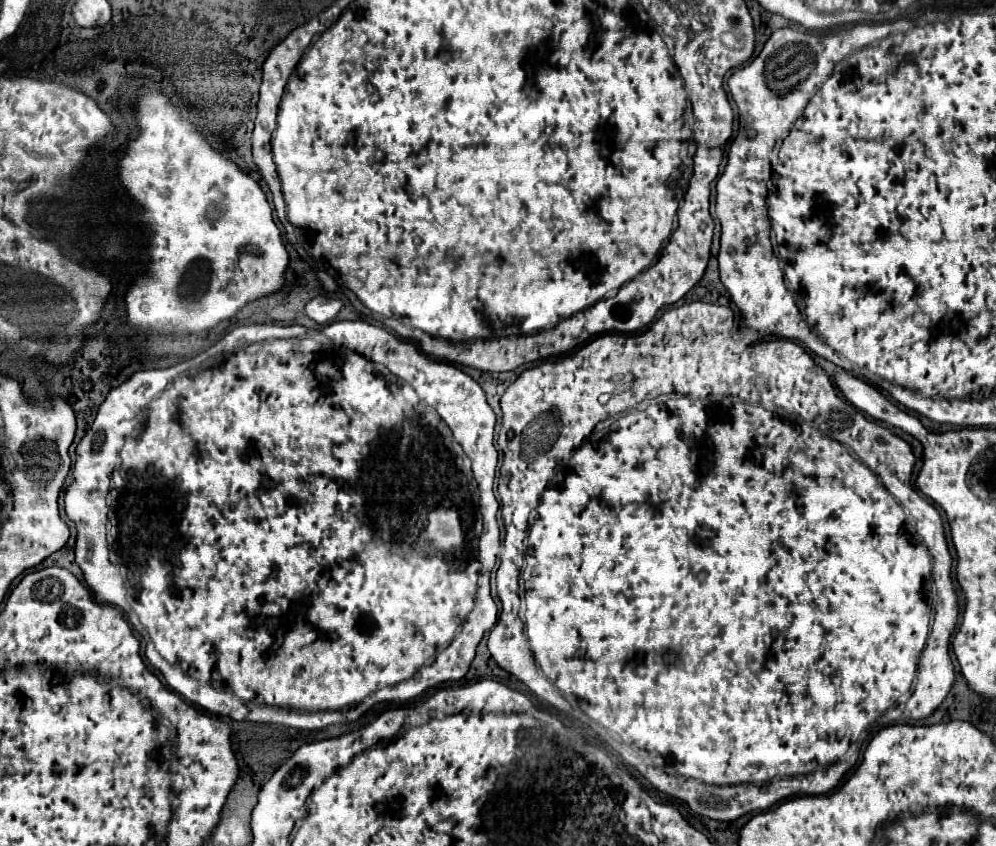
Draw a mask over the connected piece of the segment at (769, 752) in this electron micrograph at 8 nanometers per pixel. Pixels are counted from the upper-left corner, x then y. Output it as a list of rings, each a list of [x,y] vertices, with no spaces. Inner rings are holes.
[[[702,301],[684,303],[664,311],[658,321],[654,321],[648,329],[640,333],[632,333],[628,337],[610,335],[610,333],[598,335],[596,339],[584,343],[572,353],[566,353],[554,361],[540,363],[524,371],[506,389],[506,393],[500,399],[504,417],[498,433],[498,445],[504,453],[504,461],[500,467],[498,495],[500,495],[502,521],[506,529],[504,551],[500,555],[500,567],[496,571],[496,591],[502,601],[502,613],[488,639],[488,649],[502,669],[516,675],[540,699],[548,701],[556,709],[572,713],[573,718],[582,720],[587,725],[596,722],[597,728],[601,729],[597,736],[610,743],[610,746],[630,765],[634,765],[658,791],[686,801],[694,813],[716,821],[736,821],[738,817],[750,811],[770,809],[772,805],[792,795],[800,795],[800,793],[824,795],[834,791],[840,785],[842,777],[848,773],[848,769],[856,763],[856,761],[840,761],[840,763],[836,761],[848,751],[848,747],[860,737],[860,733],[870,723],[874,723],[882,713],[891,708],[894,713],[894,723],[902,719],[920,721],[930,717],[936,711],[936,707],[946,699],[946,695],[954,685],[954,665],[948,653],[948,645],[960,615],[958,591],[950,577],[952,557],[946,545],[942,517],[936,511],[936,507],[930,501],[926,501],[910,483],[912,469],[916,463],[912,447],[904,439],[890,433],[880,423],[862,415],[854,405],[846,403],[834,389],[826,371],[820,365],[816,365],[814,359],[798,343],[786,339],[772,339],[772,341],[746,345],[742,349],[734,349],[736,335],[738,335],[738,321],[730,307],[702,303]],[[622,385],[632,385],[628,393],[630,395],[637,393],[638,396],[641,393],[643,401],[636,408],[616,416],[618,419],[608,429],[592,432],[598,421],[610,415],[608,409],[598,401],[598,397],[602,393],[612,395]],[[844,445],[850,445],[850,449],[858,453],[864,465],[858,459],[854,459]],[[569,458],[570,461],[564,463],[550,481],[550,475],[554,473],[556,465]],[[932,557],[934,557],[934,581],[938,585],[938,595],[932,579]],[[520,578],[524,579],[524,589],[526,589],[522,601],[518,596]],[[584,595],[588,595],[586,607],[590,605],[590,613],[588,611],[584,613]],[[672,767],[674,773],[678,773],[680,777],[684,775],[698,781],[690,781],[684,777],[678,779],[678,775],[668,775],[668,769]]]

